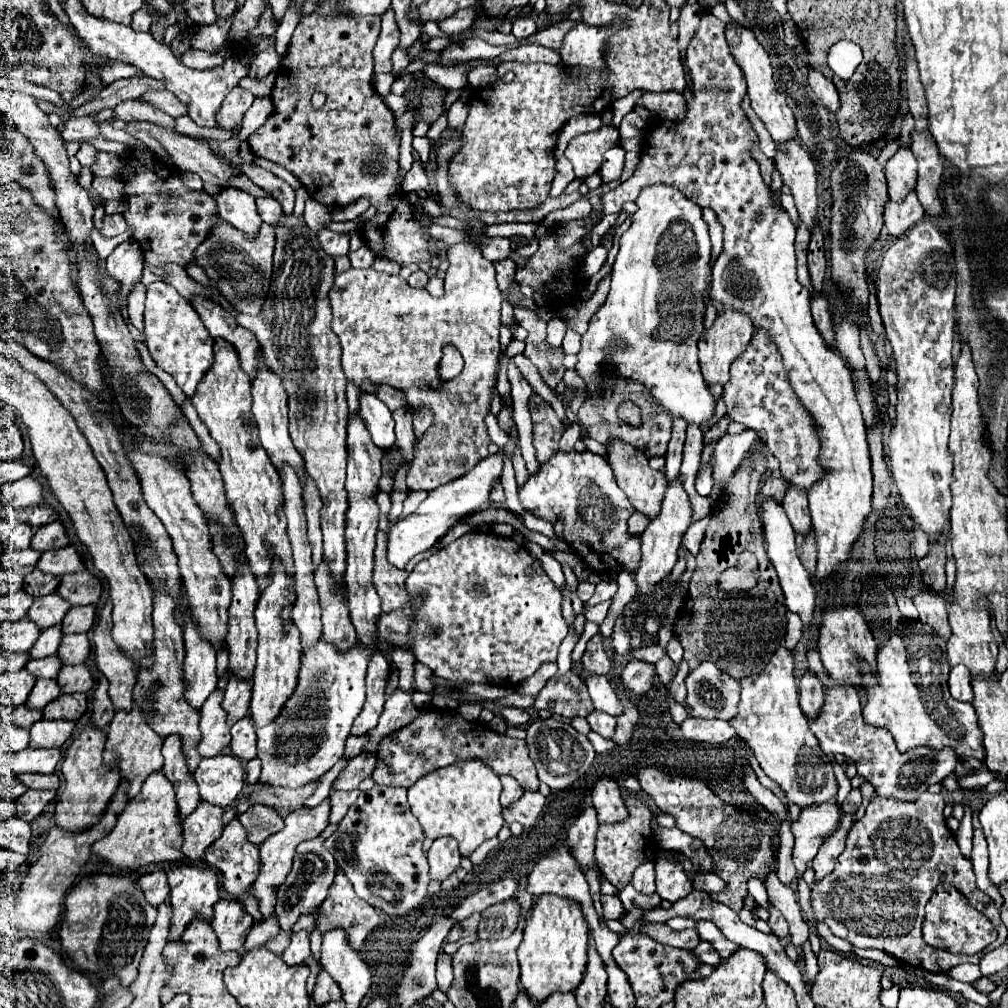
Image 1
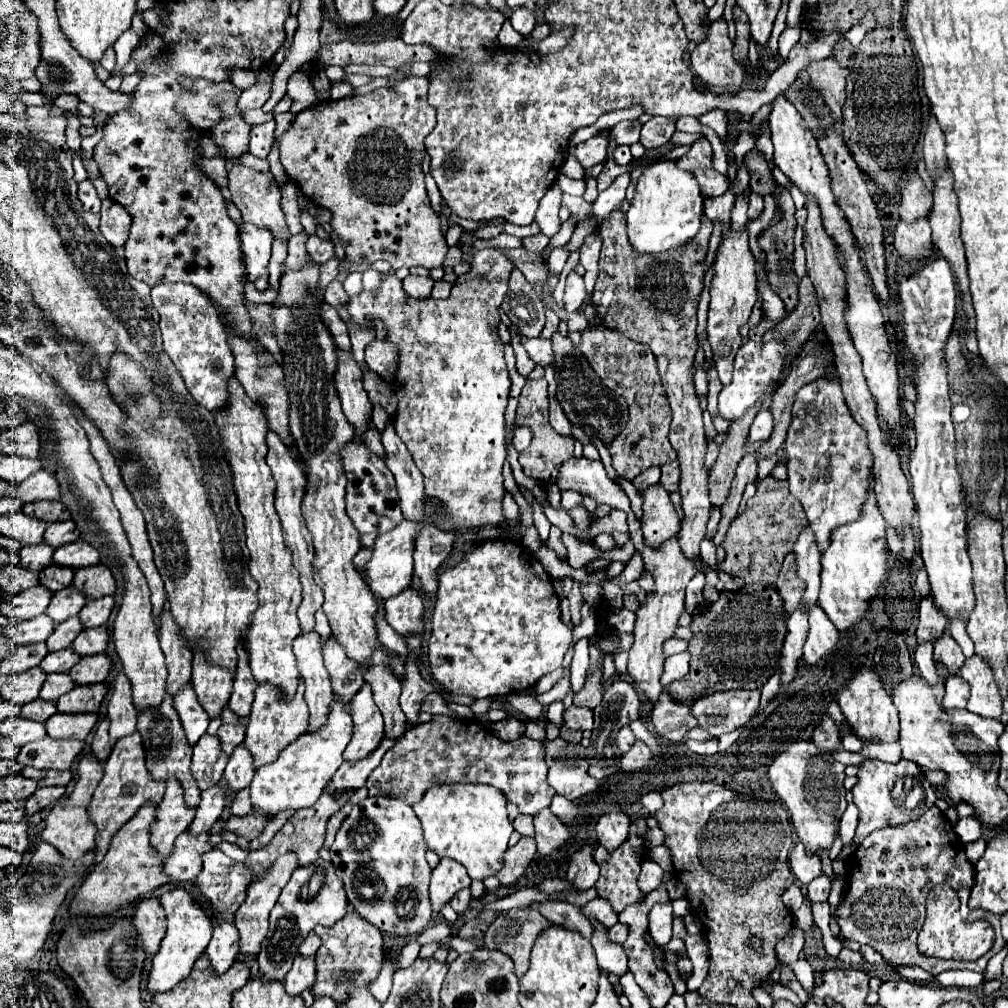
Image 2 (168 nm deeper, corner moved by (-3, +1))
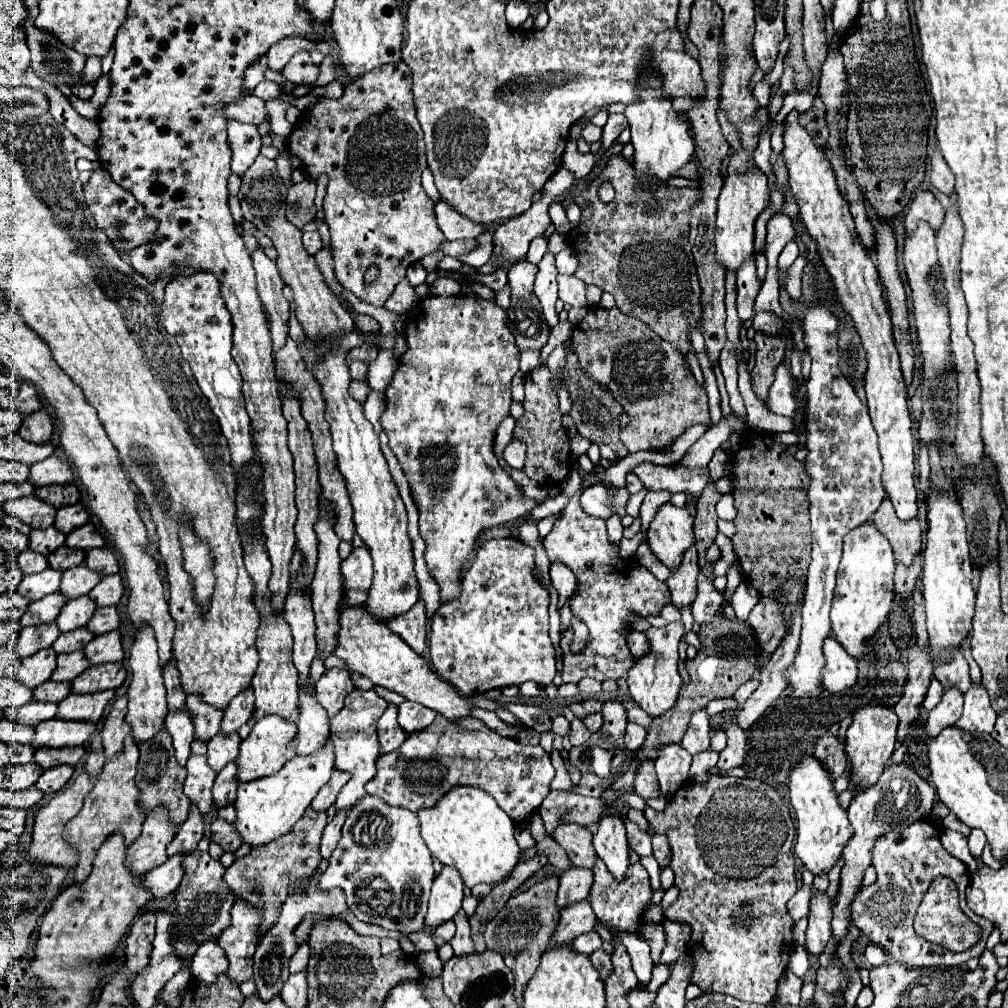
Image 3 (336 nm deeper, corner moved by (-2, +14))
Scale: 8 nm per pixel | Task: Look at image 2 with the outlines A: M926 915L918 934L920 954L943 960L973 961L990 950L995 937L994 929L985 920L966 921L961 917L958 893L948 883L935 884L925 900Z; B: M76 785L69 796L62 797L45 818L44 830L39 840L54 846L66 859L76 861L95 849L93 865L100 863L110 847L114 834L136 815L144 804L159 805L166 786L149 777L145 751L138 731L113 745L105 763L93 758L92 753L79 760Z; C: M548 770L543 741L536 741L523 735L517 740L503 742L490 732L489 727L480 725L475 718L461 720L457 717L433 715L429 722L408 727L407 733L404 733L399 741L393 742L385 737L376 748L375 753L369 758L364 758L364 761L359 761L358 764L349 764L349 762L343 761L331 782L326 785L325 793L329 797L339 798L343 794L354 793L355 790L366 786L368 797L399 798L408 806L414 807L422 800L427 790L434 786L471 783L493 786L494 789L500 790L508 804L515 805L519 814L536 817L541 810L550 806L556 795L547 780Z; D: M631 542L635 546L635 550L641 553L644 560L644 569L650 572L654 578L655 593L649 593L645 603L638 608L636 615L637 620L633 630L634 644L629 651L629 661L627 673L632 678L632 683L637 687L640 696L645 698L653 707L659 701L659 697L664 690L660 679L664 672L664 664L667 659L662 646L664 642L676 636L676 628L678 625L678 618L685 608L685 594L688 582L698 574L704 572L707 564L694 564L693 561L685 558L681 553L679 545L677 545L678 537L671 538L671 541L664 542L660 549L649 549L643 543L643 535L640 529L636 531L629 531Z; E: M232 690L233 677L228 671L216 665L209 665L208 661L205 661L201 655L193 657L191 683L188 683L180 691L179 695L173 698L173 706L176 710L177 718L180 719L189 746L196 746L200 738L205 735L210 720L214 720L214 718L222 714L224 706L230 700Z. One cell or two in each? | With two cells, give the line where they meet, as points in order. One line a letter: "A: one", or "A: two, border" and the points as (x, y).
A: one
B: two, border (103, 763), (102, 777), (97, 783), (86, 809), (87, 818), (96, 828), (95, 848)
C: two, border (394, 742), (383, 755), (379, 764), (369, 774), (365, 785)
D: one
E: two, border (191, 682), (196, 700), (209, 720)

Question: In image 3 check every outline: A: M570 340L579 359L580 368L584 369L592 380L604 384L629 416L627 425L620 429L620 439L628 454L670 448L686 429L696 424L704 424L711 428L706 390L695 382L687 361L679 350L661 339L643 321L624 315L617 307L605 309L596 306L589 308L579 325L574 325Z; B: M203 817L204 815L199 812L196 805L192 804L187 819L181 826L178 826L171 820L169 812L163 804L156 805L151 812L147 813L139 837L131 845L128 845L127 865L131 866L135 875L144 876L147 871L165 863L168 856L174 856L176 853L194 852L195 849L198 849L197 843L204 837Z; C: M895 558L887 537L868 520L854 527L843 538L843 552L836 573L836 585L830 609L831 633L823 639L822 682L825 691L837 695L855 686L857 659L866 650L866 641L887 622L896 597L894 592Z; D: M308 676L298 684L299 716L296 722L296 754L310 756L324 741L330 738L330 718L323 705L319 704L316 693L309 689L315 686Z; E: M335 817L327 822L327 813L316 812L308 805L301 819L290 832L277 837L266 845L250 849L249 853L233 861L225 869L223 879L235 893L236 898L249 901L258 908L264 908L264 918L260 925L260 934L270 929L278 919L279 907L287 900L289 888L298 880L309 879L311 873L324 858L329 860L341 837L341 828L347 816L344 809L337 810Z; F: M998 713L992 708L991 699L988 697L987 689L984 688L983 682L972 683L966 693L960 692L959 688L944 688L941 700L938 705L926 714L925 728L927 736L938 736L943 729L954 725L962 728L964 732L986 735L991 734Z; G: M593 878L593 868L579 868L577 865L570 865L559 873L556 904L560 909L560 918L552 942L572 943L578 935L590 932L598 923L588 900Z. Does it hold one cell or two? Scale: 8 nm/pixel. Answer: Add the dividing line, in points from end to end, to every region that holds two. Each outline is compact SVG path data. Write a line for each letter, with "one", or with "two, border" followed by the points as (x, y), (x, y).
A: one
B: two, border (178, 826), (176, 833), (166, 845), (166, 853), (168, 855)
C: two, border (831, 632), (844, 649), (856, 659)
D: one
E: two, border (327, 822), (322, 828), (319, 842), (319, 852), (323, 857)
F: two, border (964, 694), (961, 712), (954, 724)
G: two, border (587, 900), (577, 900), (560, 909)

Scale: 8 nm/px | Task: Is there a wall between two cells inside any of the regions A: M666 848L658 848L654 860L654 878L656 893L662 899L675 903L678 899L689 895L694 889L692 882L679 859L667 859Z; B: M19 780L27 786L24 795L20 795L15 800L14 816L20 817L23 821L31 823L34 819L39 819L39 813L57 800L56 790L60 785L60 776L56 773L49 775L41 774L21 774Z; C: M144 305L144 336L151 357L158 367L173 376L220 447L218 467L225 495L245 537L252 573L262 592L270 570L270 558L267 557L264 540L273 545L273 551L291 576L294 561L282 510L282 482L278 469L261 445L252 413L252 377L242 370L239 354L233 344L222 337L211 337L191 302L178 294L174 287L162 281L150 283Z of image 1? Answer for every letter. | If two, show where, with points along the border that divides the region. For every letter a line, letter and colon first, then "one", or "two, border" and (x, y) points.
A: one
B: two, border (28, 788), (42, 789), (55, 791)
C: two, border (214, 338), (211, 363), (203, 372), (193, 394), (188, 397)

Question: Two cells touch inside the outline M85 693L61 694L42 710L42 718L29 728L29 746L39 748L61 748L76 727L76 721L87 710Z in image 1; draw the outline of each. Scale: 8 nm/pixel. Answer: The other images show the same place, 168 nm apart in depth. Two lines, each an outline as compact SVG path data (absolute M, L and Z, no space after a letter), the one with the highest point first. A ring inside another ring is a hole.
M85 693L61 694L43 708L42 718L77 721L86 712L89 699Z
M41 718L29 728L29 746L39 748L61 748L68 741L76 727L76 721L45 720Z

